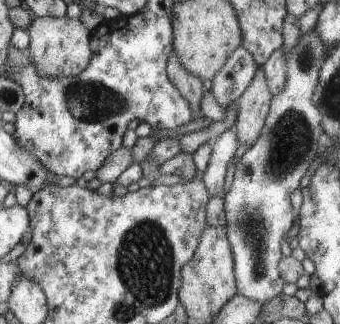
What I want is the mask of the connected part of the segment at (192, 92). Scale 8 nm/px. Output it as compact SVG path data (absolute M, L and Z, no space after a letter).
M174 52L168 57L167 75L169 76L170 82L173 82L173 85L182 95L182 98L188 101L191 112L193 113L193 118L196 119L203 116L201 102L207 90L204 88L204 85L202 85L201 78L190 74L182 64L180 64Z

